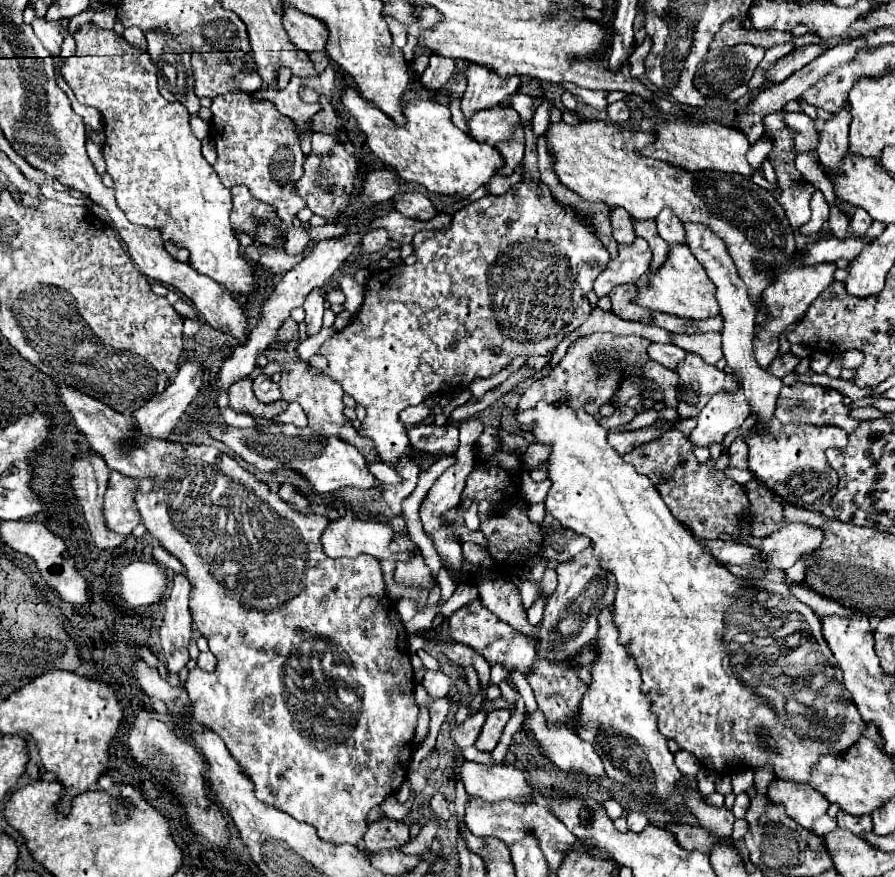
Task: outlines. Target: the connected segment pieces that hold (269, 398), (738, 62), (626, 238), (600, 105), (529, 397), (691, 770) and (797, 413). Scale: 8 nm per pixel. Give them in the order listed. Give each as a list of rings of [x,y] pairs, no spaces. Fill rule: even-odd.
[[[258,375],[254,379],[254,395],[260,403],[274,403],[274,401],[280,401],[282,399],[282,393],[280,393],[280,387],[278,383],[274,383],[268,375]]]
[[[734,45],[724,49],[710,49],[696,69],[694,87],[704,97],[726,97],[740,85],[746,85],[764,59],[760,45]]]
[[[614,207],[612,213],[610,213],[610,221],[612,221],[616,243],[626,243],[628,245],[636,239],[634,229],[632,229],[632,219],[630,219],[628,211],[624,211],[622,207]]]
[[[580,87],[580,93],[576,97],[580,97],[586,105],[594,107],[596,111],[604,111],[608,107],[608,99],[606,99],[604,91],[592,91],[592,89],[582,89]]]
[[[594,333],[594,335],[588,335],[588,337],[580,337],[578,341],[574,341],[570,347],[568,347],[568,353],[564,355],[564,359],[542,379],[534,381],[528,391],[522,395],[520,403],[518,403],[518,409],[524,411],[524,409],[532,409],[538,401],[548,401],[548,403],[556,403],[560,397],[570,397],[570,405],[576,407],[576,409],[584,409],[588,413],[598,413],[600,405],[602,403],[610,403],[610,399],[614,397],[616,389],[618,389],[618,383],[622,381],[622,369],[618,365],[628,365],[628,367],[642,367],[646,361],[648,361],[648,349],[650,341],[644,339],[644,337],[618,337],[618,335],[612,335],[612,333]]]
[[[676,751],[674,753],[674,763],[682,771],[682,775],[686,775],[686,777],[694,777],[696,775],[698,767],[696,767],[696,757],[692,753],[688,753],[688,751]]]
[[[794,383],[794,385],[784,385],[780,391],[780,399],[776,401],[776,419],[780,423],[794,423],[794,425],[834,425],[840,427],[848,433],[856,431],[856,427],[862,423],[858,419],[850,417],[850,409],[842,403],[842,395],[836,389],[822,387],[822,385],[804,385],[804,383]]]

